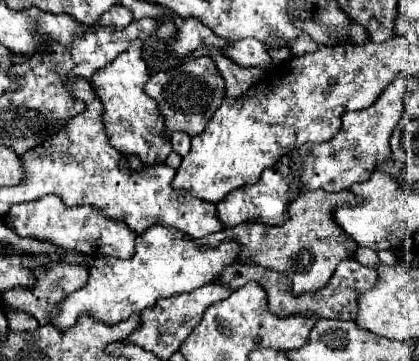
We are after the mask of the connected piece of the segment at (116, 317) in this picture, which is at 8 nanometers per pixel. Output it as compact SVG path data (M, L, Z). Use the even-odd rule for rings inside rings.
M153 226L137 236L135 256L131 256L131 260L97 256L89 272L89 282L81 290L69 294L63 302L59 302L53 308L49 322L57 326L61 332L71 328L81 314L93 316L103 324L117 324L133 314L139 314L145 308L153 308L159 298L191 292L195 288L201 288L203 284L213 282L213 276L217 276L221 268L225 268L235 260L237 260L235 242L223 242L217 248L201 250L183 232Z

